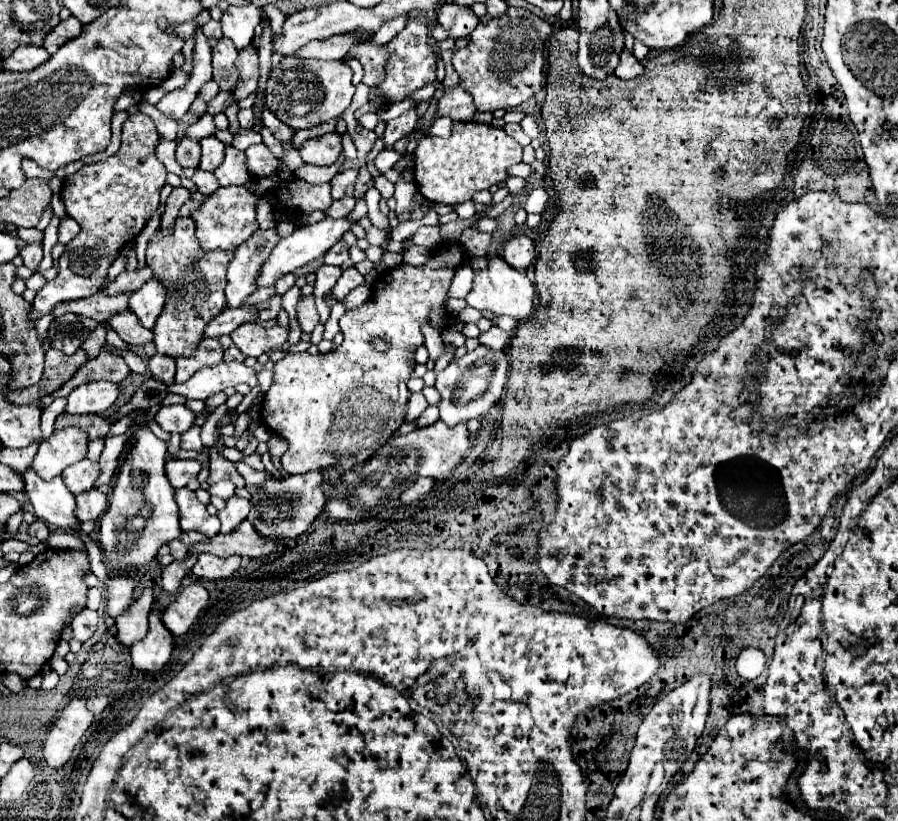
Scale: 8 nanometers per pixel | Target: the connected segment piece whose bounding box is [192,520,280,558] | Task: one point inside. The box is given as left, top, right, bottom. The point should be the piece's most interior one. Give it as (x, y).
(244, 541)

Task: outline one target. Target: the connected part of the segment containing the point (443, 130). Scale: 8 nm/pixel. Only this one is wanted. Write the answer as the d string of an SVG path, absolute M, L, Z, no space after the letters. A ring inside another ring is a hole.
M449 117L439 118L432 125L429 133L439 137L447 138L451 135L453 121Z

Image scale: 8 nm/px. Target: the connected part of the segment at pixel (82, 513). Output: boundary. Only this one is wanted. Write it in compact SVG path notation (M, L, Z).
M96 488L90 490L88 494L80 494L76 502L78 502L76 516L80 518L80 522L98 522L108 508L108 496Z

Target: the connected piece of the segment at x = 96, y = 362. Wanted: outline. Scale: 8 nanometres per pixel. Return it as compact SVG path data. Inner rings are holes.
M102 350L96 358L88 360L78 372L72 382L66 382L52 398L42 398L42 406L48 406L56 396L68 396L76 386L92 382L92 380L110 380L110 382L122 382L130 374L130 368L122 356L110 354Z

